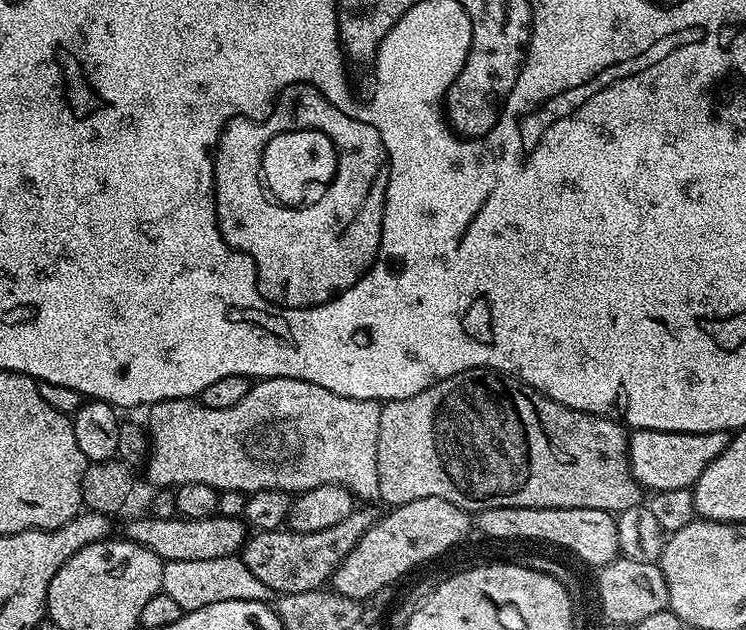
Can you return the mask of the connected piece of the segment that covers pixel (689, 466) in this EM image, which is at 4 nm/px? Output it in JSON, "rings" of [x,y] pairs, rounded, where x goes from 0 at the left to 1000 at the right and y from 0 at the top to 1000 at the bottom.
{"rings":[[[851,681],[842,694],[842,732],[858,773],[875,783],[893,778],[926,776],[934,759],[973,714],[975,686],[894,686]]]}

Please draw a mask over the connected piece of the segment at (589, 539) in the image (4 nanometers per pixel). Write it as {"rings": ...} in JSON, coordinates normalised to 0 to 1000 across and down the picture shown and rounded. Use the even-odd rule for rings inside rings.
{"rings":[[[653,806],[635,825],[637,837],[649,843],[647,849],[672,860],[680,857],[725,857],[729,863],[741,863],[745,870],[757,870],[768,876],[777,889],[795,895],[799,905],[831,883],[828,835],[826,819],[812,810],[786,810],[784,806]]]}

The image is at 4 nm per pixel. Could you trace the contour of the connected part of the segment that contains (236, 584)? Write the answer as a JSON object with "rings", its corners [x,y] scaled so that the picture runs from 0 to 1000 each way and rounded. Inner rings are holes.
{"rings":[[[320,881],[303,886],[276,886],[276,892],[233,892],[221,894],[217,905],[217,938],[228,943],[233,956],[247,971],[259,971],[271,962],[282,962],[282,956],[314,956],[328,952],[330,956],[361,957],[367,941],[357,924],[340,917],[335,905],[327,897]]]}

